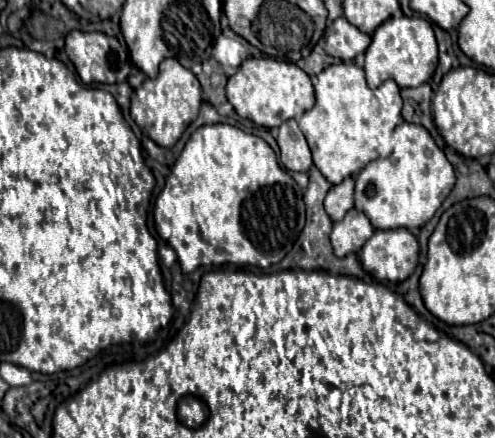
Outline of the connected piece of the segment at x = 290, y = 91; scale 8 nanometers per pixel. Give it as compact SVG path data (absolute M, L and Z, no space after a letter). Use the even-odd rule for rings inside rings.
M247 58L245 64L229 78L226 97L241 118L257 126L273 128L289 118L303 116L315 104L315 92L309 76L295 64L277 62L273 58Z

